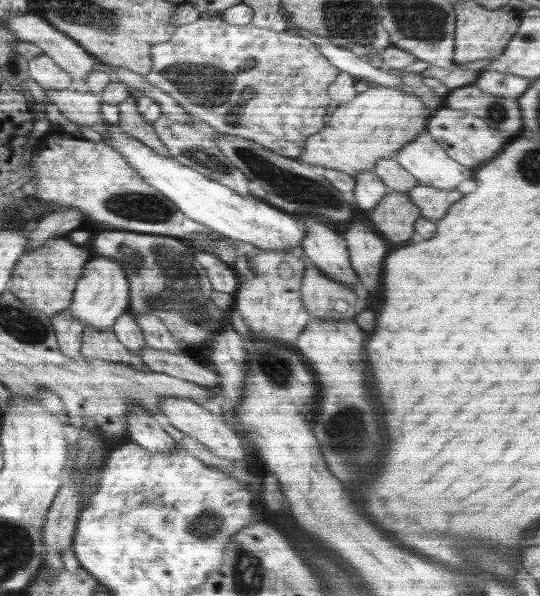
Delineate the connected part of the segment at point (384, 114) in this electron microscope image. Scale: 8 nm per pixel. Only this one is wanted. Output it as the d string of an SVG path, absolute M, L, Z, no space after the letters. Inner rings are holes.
M372 84L346 105L338 105L327 118L324 130L306 139L298 159L321 169L338 170L350 177L375 170L380 158L393 158L396 152L425 131L430 111L413 94Z

